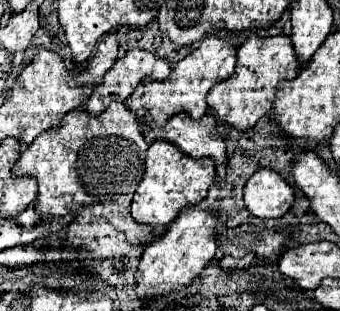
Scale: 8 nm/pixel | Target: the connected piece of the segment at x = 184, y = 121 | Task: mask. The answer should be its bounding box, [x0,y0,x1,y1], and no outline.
[143,112,227,178]

